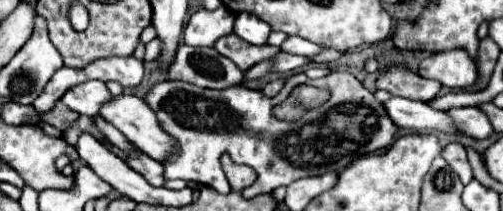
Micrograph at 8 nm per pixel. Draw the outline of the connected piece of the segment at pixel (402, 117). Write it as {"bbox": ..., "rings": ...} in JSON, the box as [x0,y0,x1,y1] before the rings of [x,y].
{"bbox":[384,98,464,134],"rings":[[[390,98],[384,102],[388,116],[392,116],[394,124],[400,128],[410,130],[432,130],[432,132],[444,132],[444,134],[464,134],[452,120],[446,116],[446,112],[438,112],[432,106],[424,102],[414,100],[402,100],[402,98]]]}

